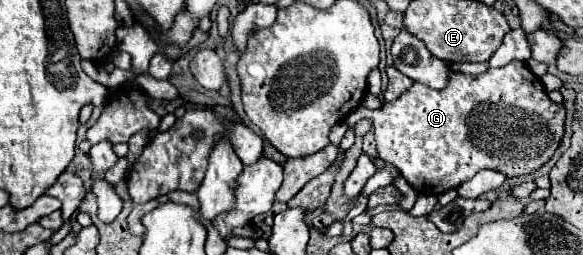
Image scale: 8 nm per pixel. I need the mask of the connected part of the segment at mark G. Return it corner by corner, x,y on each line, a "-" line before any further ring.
511,61
499,69
489,67
481,75
451,71
445,89
431,89
423,83
413,83
395,101
385,101
381,109
371,110
359,105
345,122
353,128
366,117
373,121
379,157
385,163
391,163
415,191
441,195
465,183
483,169
495,169
507,177
519,177
537,171
551,159
561,143
565,109
547,97
541,79
535,77
523,61

